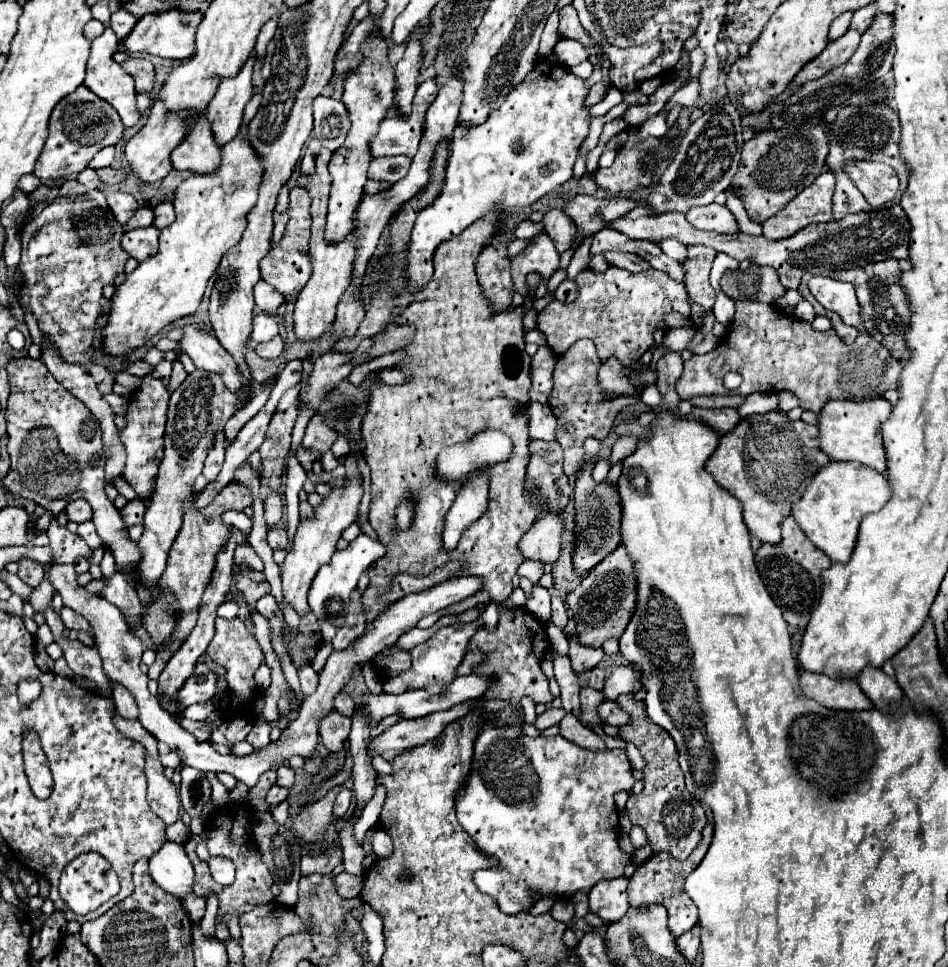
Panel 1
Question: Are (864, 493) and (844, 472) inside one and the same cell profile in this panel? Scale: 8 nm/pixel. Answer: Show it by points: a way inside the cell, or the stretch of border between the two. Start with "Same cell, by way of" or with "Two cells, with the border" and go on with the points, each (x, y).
Same cell, by way of (851, 485)

